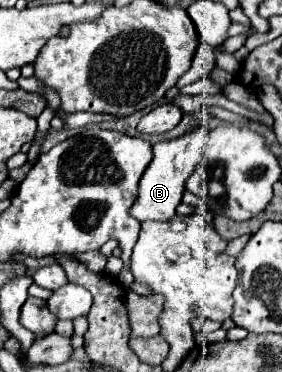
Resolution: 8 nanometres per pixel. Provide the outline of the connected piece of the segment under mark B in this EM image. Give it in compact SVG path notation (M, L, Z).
M201 124L179 138L153 144L153 160L139 182L139 198L131 208L133 218L145 222L145 220L169 220L175 216L175 208L181 204L181 196L185 190L185 180L197 168L197 162L201 162L203 148L207 144L207 134L209 128Z

